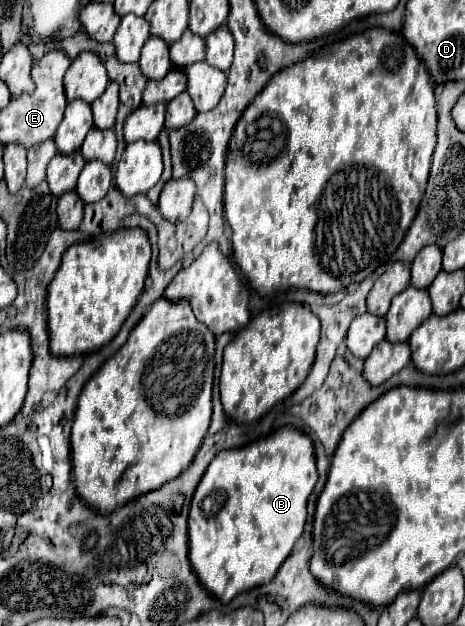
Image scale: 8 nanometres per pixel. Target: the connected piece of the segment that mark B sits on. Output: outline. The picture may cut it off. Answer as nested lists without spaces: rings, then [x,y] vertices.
[[[282,426],[270,436],[246,444],[242,448],[220,452],[204,472],[190,508],[188,540],[190,562],[202,586],[228,604],[236,594],[268,584],[292,546],[302,536],[306,524],[306,504],[318,480],[314,444],[308,434],[294,426]]]

